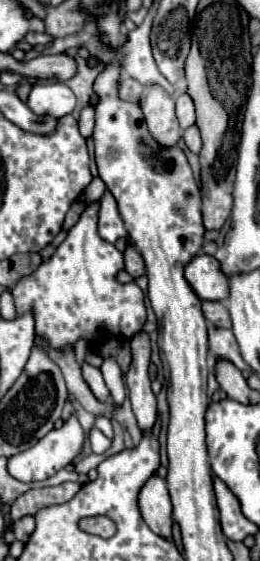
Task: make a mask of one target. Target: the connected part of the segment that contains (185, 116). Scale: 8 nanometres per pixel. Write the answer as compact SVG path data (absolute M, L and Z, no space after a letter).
M187 93L177 97L177 119L179 119L181 129L195 125L195 109L193 109L193 101Z

